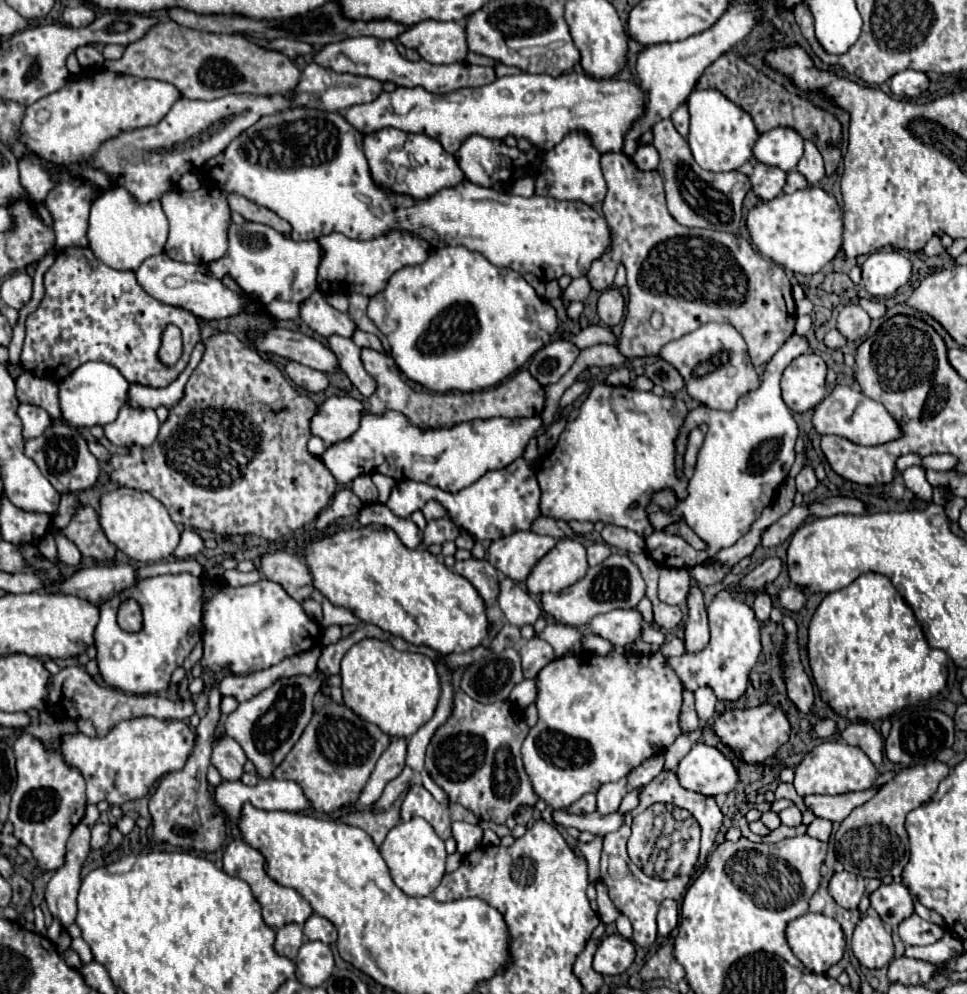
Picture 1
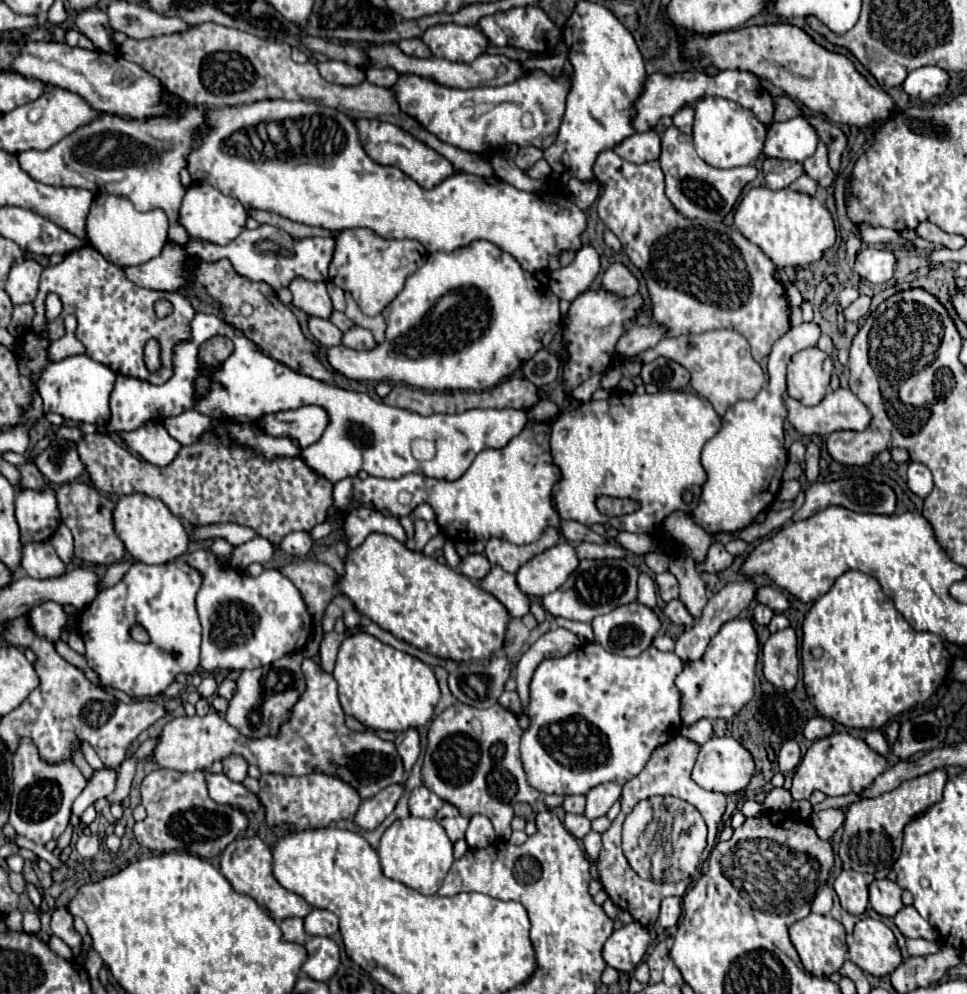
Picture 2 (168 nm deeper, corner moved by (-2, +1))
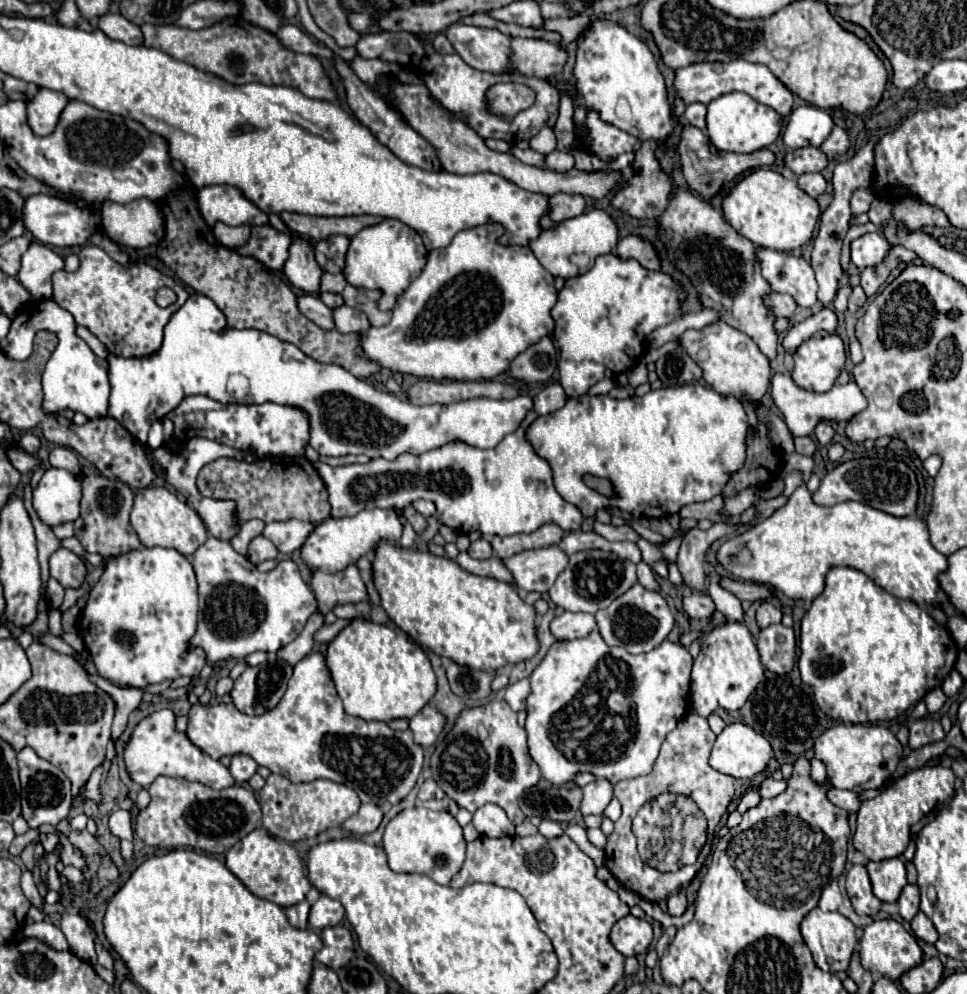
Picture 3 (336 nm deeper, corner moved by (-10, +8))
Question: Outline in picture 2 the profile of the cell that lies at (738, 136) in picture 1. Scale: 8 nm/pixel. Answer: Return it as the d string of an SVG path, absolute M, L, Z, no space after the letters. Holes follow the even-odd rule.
M707 97L695 105L695 125L693 125L695 149L697 155L713 167L731 169L731 167L751 165L763 151L765 135L767 127L759 123L759 119L755 119L751 111L747 111L735 101L721 97Z

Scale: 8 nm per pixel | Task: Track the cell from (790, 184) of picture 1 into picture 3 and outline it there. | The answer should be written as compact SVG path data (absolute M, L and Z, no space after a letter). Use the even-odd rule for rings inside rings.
M819 172L803 174L803 176L799 176L799 188L801 188L801 190L805 190L811 198L817 198L819 194L823 194L823 192L825 192L827 182L825 182L823 174L819 174Z

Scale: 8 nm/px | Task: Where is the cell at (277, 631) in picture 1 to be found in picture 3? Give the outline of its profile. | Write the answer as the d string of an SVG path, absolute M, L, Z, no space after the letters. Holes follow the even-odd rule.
M213 536L187 558L193 562L199 584L199 626L197 634L193 636L193 646L201 646L207 654L207 660L211 662L229 658L243 660L251 652L277 652L301 634L309 616L317 610L315 596L303 582L293 560L283 560L269 572L259 572L257 566L245 556L237 554L229 542L217 540Z

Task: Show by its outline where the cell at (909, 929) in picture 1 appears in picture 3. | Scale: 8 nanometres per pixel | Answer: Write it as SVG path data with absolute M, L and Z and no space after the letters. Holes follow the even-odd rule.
M907 884L897 900L897 906L899 906L899 914L903 916L903 920L911 922L915 914L919 912L919 888Z

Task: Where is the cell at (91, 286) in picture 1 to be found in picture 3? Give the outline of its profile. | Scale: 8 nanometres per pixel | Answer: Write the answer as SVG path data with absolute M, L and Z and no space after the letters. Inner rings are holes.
M91 244L81 248L79 262L81 266L77 272L55 272L51 300L71 312L79 326L89 328L103 342L109 354L119 354L123 358L147 358L159 352L163 344L163 328L167 326L167 320L171 320L171 316L187 302L187 290L171 276L165 276L143 262L125 268L111 260L105 250ZM163 286L177 292L177 302L169 308L159 308L155 304L155 294Z

